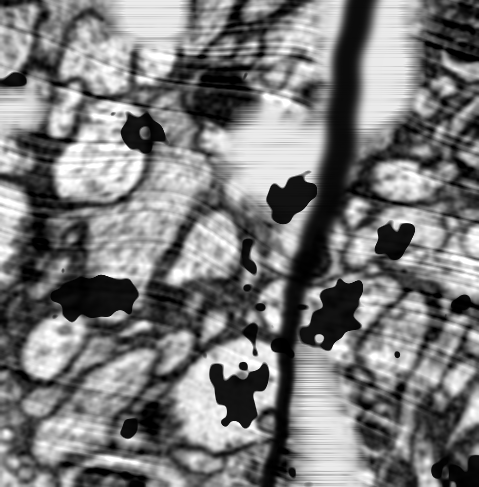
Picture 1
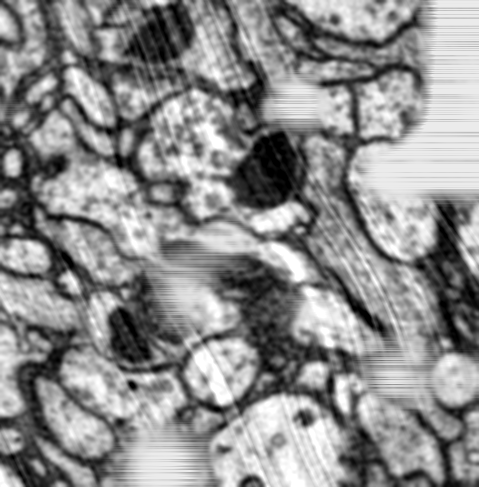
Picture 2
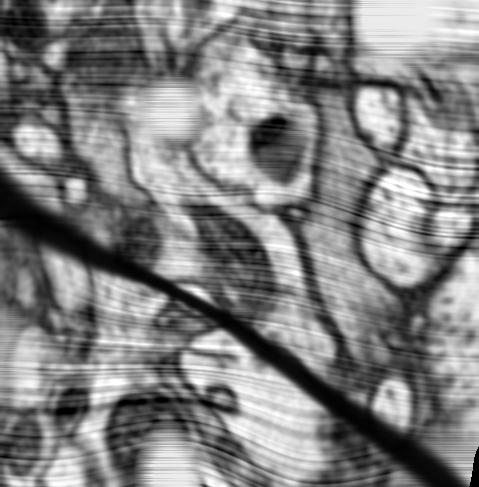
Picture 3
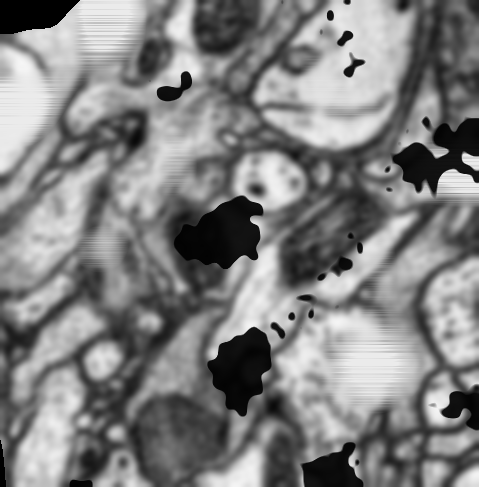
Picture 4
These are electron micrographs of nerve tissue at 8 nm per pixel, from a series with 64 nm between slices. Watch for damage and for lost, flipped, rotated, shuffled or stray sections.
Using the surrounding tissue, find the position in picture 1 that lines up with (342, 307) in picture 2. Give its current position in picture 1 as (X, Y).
(197, 236)

